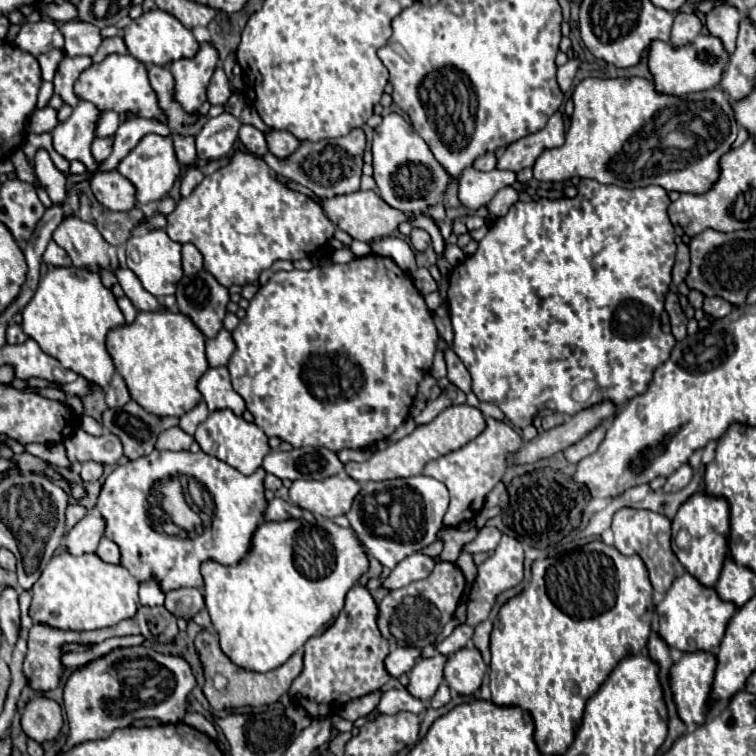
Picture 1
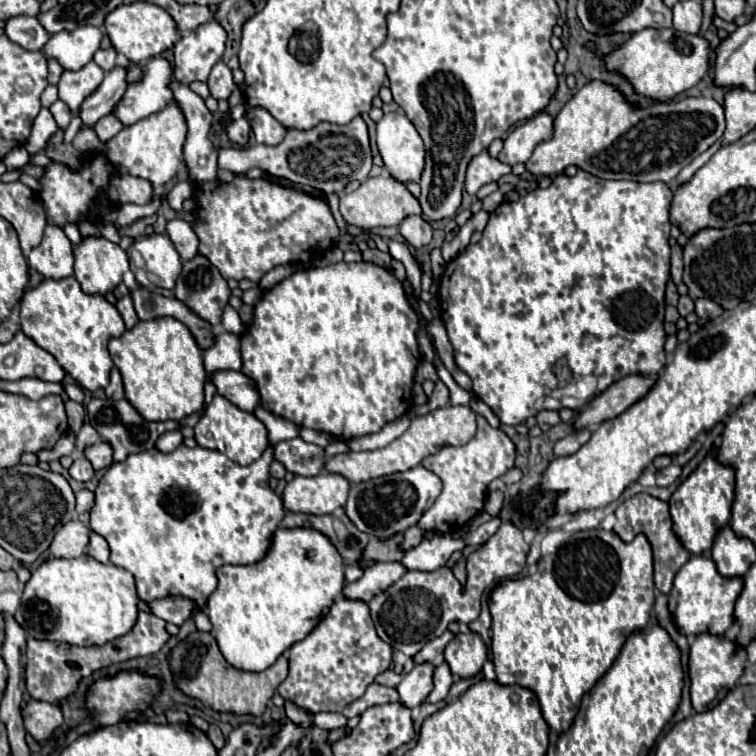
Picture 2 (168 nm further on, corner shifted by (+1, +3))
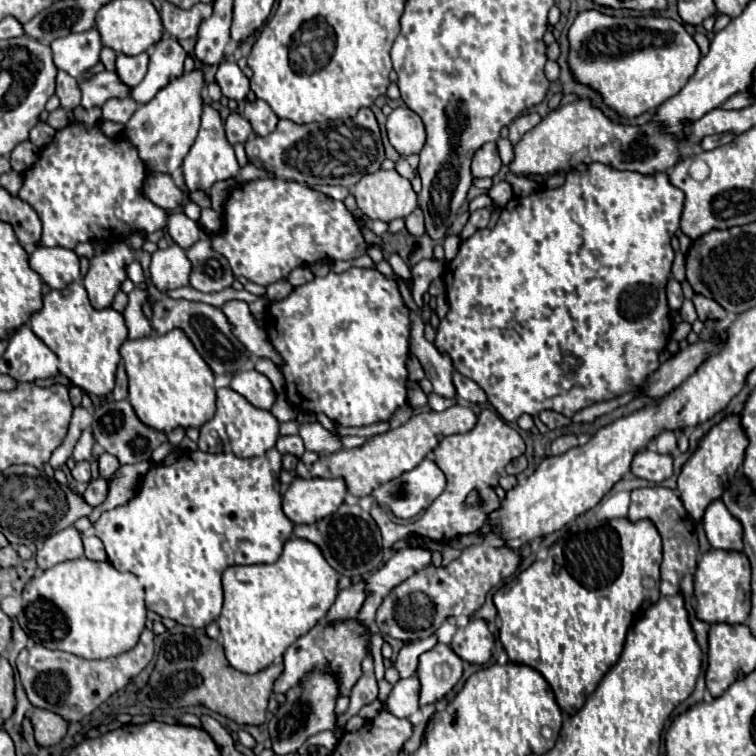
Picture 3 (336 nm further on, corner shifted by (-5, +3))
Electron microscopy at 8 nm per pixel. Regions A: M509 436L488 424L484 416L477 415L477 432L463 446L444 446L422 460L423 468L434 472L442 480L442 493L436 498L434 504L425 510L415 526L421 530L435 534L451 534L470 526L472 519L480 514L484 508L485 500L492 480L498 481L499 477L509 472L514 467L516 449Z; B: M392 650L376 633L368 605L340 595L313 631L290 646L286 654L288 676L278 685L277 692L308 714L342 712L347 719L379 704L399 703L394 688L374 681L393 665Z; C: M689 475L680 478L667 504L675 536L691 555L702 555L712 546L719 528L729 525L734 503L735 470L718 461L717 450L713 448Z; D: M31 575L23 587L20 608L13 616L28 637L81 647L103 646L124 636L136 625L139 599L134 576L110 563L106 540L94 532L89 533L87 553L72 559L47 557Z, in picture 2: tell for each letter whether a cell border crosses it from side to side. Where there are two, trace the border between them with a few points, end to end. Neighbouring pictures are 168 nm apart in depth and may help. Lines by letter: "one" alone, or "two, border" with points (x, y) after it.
A: one
B: two, border (374, 682), (358, 697), (342, 711)
C: one
D: two, border (87, 554), (102, 563), (109, 563)

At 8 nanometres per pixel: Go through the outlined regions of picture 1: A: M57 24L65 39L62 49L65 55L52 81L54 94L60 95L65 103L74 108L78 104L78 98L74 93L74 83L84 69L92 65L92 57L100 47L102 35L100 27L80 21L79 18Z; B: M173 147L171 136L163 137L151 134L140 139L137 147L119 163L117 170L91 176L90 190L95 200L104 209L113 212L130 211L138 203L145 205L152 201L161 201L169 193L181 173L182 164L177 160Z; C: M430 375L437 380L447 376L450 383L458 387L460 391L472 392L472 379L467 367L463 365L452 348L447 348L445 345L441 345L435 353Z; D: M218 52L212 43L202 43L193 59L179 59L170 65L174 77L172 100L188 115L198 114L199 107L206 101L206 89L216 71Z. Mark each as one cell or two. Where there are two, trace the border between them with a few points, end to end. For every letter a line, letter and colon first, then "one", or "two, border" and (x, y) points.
A: two, border (65, 55), (87, 55), (91, 58)
B: two, border (115, 170), (122, 174), (134, 187), (136, 204)
C: two, border (440, 347), (443, 351), (443, 361), (447, 375)
D: one

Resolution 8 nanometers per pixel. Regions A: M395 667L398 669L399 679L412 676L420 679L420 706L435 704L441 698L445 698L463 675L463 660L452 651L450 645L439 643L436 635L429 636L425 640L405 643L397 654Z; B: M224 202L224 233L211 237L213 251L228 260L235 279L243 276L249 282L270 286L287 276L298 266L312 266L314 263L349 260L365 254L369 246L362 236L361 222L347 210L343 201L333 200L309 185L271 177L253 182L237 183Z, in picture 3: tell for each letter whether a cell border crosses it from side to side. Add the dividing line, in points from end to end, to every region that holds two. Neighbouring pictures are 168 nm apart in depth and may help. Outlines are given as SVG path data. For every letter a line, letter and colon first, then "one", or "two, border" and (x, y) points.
A: two, border (438, 643), (419, 658), (416, 675)
B: one

